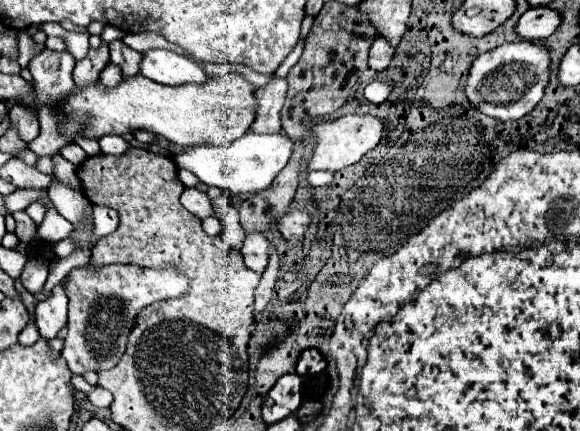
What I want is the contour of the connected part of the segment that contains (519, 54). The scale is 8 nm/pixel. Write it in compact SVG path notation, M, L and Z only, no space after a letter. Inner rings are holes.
M531 42L501 44L491 52L481 54L471 70L465 84L465 94L469 102L483 114L495 120L519 120L529 114L543 98L551 74L551 54L545 46Z

